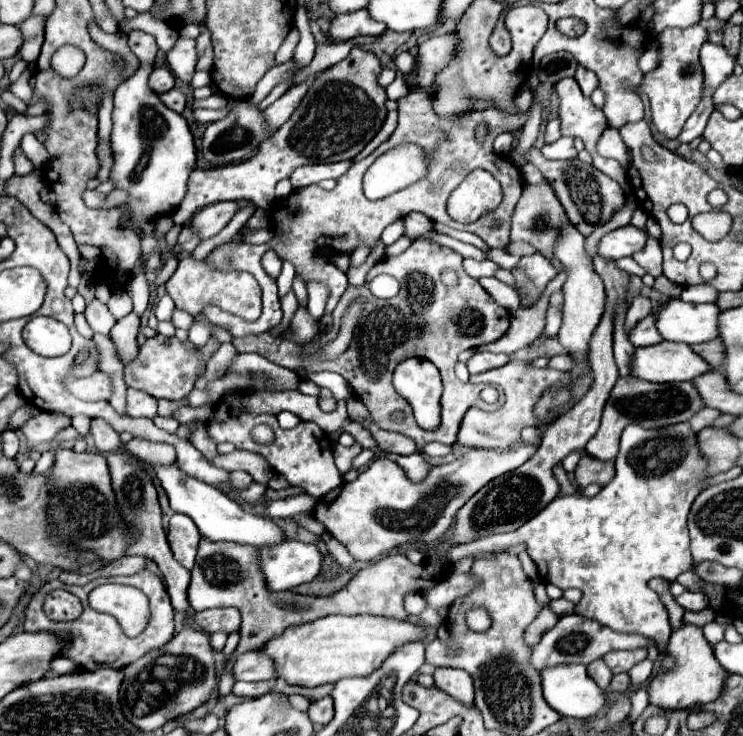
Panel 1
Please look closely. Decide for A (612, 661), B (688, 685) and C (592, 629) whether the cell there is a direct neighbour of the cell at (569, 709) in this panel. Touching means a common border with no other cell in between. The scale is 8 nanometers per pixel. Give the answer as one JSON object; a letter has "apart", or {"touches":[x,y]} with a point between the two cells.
{"A":"apart","B":"apart","C":{"touches":[563,663]}}

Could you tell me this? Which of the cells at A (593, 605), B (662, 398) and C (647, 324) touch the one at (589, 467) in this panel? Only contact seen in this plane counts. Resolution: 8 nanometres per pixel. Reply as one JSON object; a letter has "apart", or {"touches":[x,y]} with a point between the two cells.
{"A":{"touches":[613,476]},"B":{"touches":[598,458]},"C":"apart"}

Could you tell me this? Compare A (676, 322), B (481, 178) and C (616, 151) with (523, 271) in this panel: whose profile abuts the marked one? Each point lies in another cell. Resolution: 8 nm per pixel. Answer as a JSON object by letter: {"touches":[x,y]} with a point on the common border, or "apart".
{"A":"apart","B":"apart","C":"apart"}

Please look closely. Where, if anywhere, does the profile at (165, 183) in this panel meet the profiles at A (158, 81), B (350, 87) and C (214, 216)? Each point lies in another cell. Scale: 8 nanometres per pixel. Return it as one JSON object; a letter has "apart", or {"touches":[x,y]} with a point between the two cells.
{"A":{"touches":[150,86]},"B":{"touches":[186,192]},"C":"apart"}

